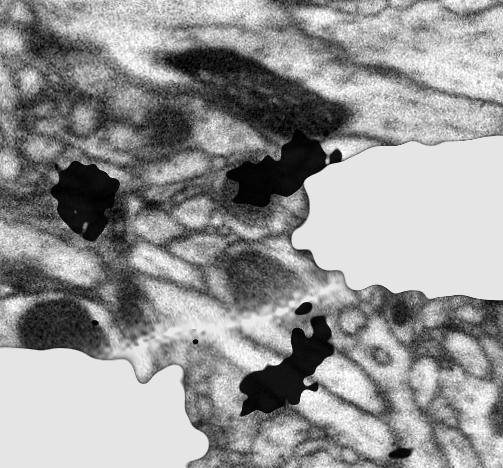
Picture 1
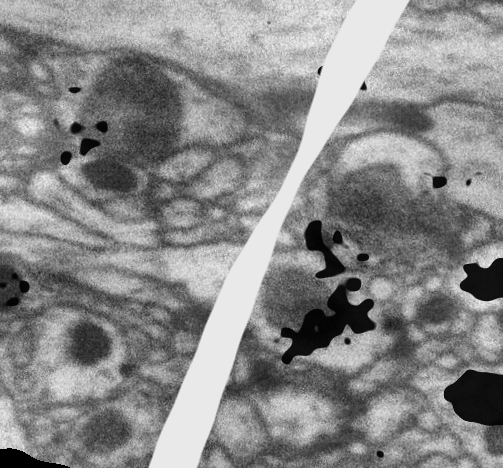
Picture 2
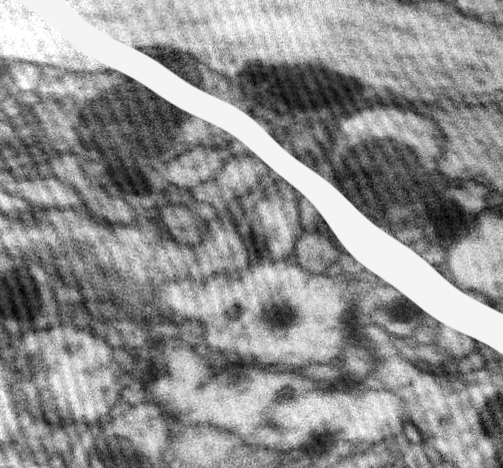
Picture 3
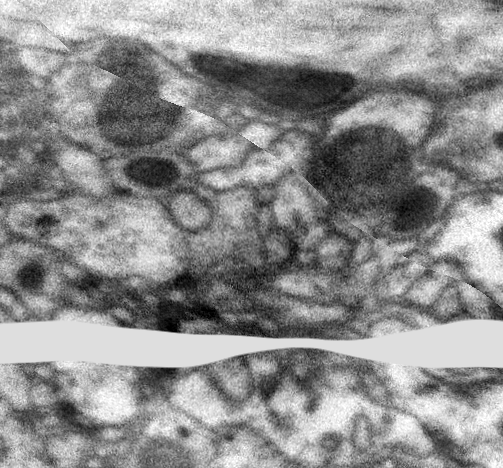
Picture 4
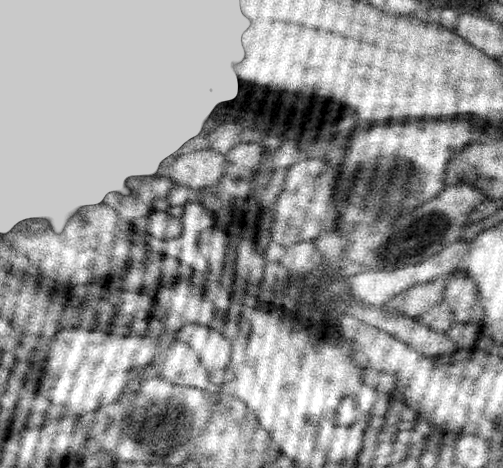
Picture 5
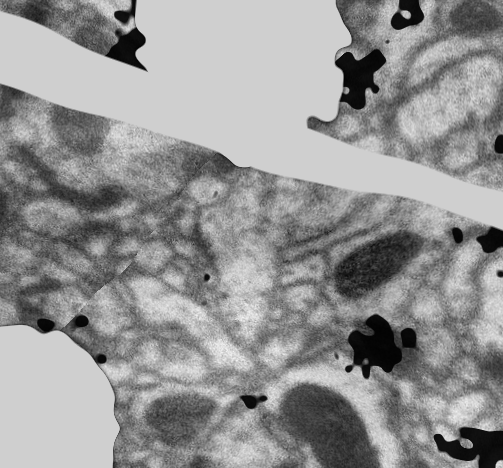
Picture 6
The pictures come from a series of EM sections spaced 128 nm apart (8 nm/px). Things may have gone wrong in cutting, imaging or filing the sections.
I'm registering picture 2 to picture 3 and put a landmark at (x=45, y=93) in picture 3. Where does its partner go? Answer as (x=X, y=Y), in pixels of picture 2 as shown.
(x=42, y=77)

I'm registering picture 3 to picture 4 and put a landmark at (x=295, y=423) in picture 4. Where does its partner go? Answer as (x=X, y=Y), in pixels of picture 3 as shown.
(x=276, y=409)

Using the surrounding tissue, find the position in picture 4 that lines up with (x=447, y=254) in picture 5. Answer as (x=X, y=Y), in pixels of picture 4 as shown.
(x=427, y=228)

